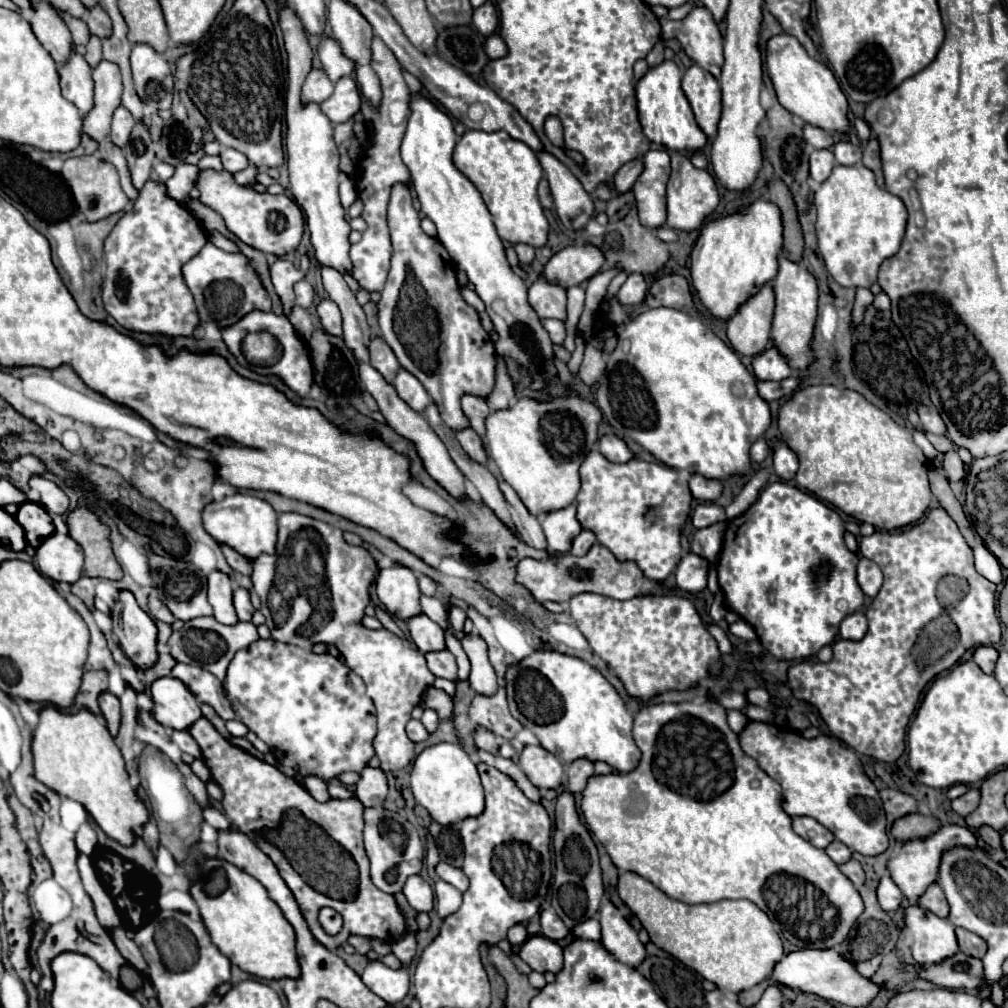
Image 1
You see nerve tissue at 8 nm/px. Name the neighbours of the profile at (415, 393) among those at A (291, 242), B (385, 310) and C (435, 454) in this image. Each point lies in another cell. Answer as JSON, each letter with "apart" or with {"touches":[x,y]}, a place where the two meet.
{"A":"apart","B":{"touches":[418,381]},"C":{"touches":[404,401]}}

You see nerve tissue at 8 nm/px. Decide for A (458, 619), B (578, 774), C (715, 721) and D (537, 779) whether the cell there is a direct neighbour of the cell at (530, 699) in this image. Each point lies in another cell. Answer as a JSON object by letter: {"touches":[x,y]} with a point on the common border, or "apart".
{"A":"apart","B":{"touches":[579,759]},"C":{"touches":[636,745]},"D":{"touches":[552,754]}}

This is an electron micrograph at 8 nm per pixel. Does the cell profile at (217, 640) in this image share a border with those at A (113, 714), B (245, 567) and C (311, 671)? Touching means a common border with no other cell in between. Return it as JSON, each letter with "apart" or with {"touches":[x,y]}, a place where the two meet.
{"A":"apart","B":"apart","C":{"touches":[234,656]}}

